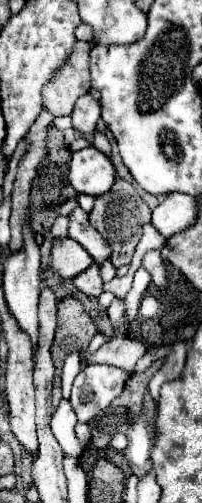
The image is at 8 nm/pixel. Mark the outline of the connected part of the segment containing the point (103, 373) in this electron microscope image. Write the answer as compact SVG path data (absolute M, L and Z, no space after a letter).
M88 364L74 380L70 404L76 410L78 422L88 422L104 408L110 406L114 398L120 396L128 374L114 366Z

